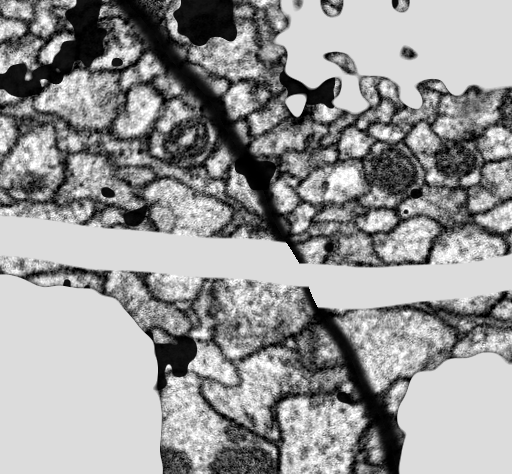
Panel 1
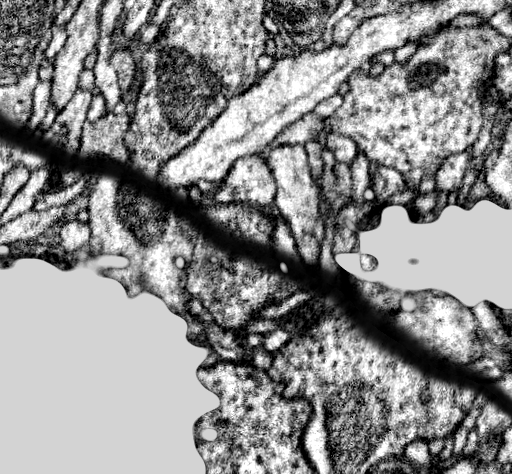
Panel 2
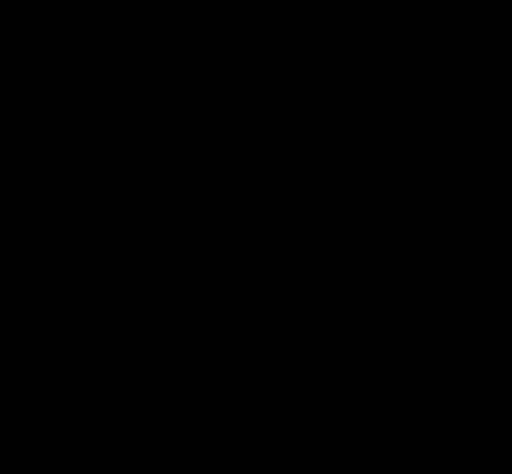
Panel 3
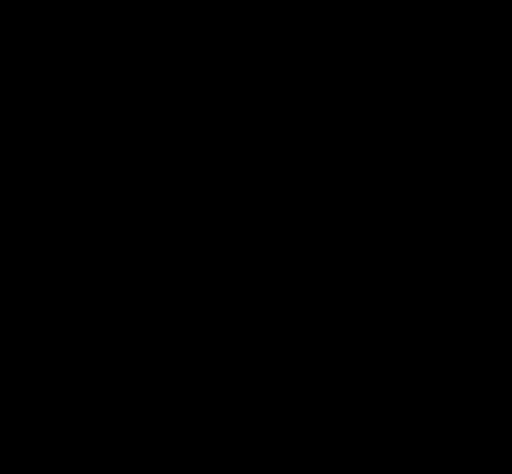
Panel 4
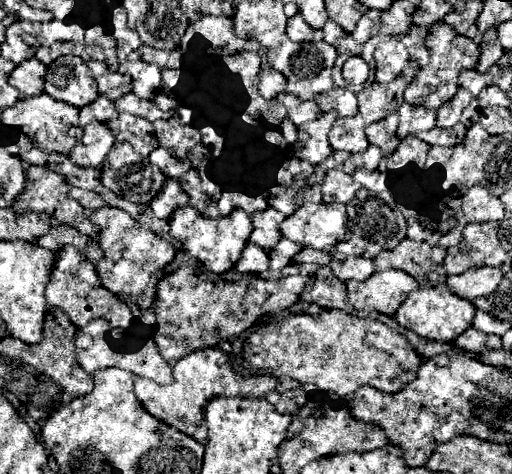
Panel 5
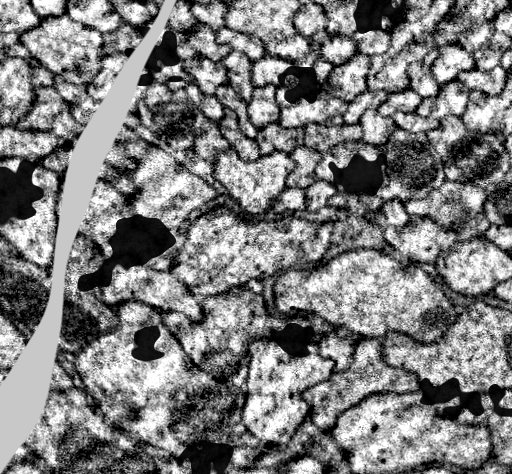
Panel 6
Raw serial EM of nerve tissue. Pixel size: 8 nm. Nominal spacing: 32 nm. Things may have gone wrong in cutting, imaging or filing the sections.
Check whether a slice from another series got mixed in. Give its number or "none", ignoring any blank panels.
2

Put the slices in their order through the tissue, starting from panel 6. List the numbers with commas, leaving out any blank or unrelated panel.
6, 5, 1

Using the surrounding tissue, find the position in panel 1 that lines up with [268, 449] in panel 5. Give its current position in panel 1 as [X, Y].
[348, 441]

